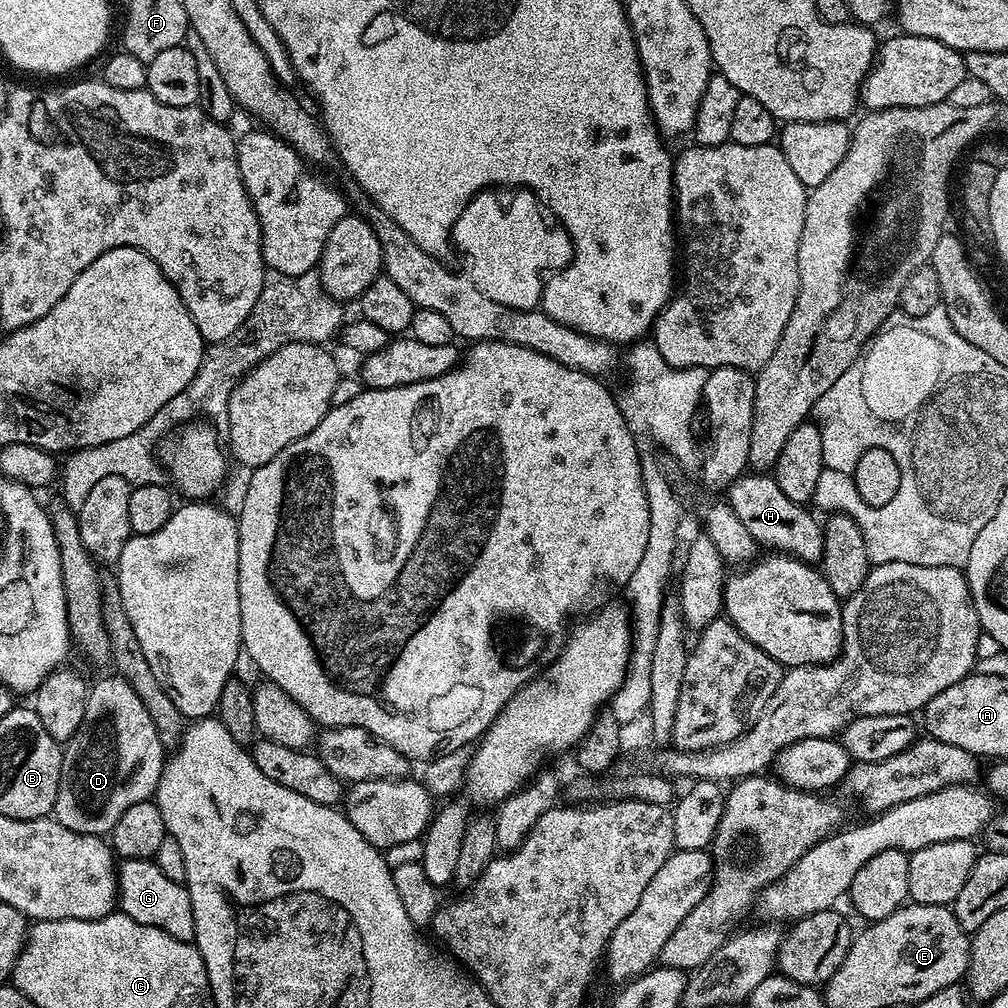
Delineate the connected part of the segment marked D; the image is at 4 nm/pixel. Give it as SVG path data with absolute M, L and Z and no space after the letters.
M109 674L105 680L89 687L82 726L78 726L78 730L63 745L62 751L64 761L54 819L70 830L91 836L103 837L111 833L118 818L122 818L122 814L126 814L130 806L149 799L155 793L160 775L164 773L166 749L158 738L154 718L150 718L146 706L142 706L142 698L134 694L134 686L130 686L130 682L115 674Z

